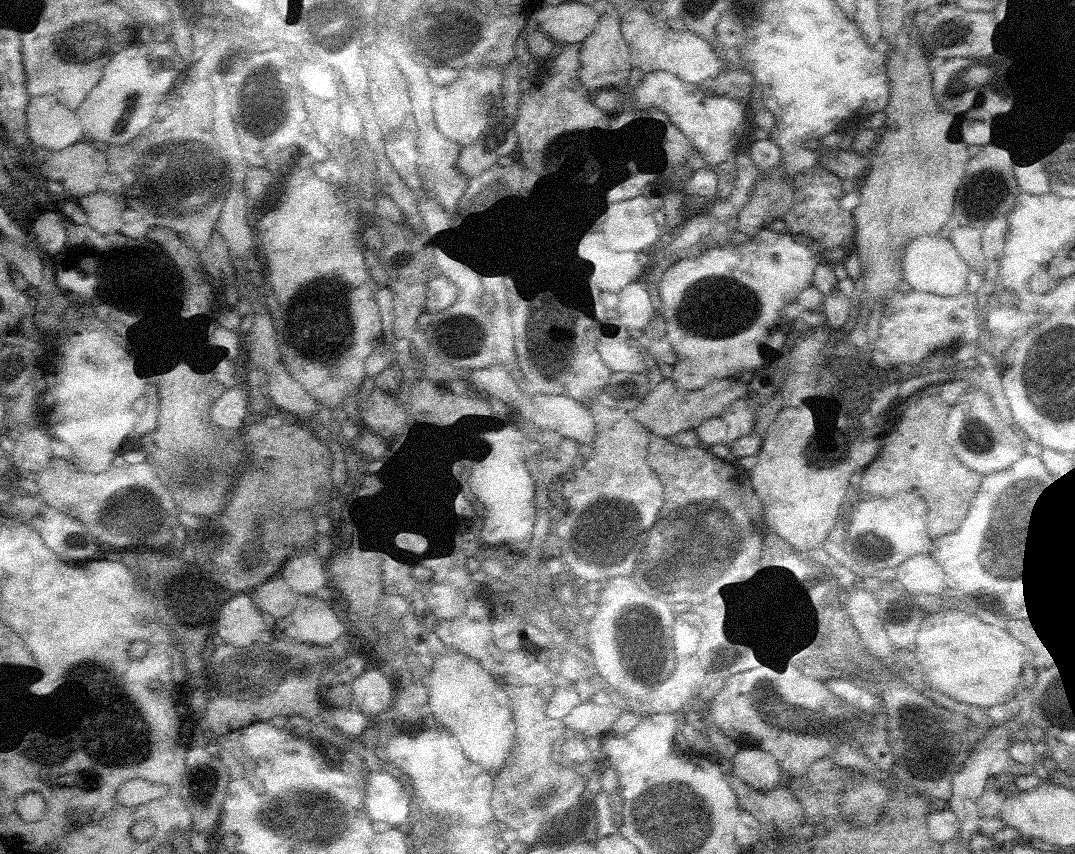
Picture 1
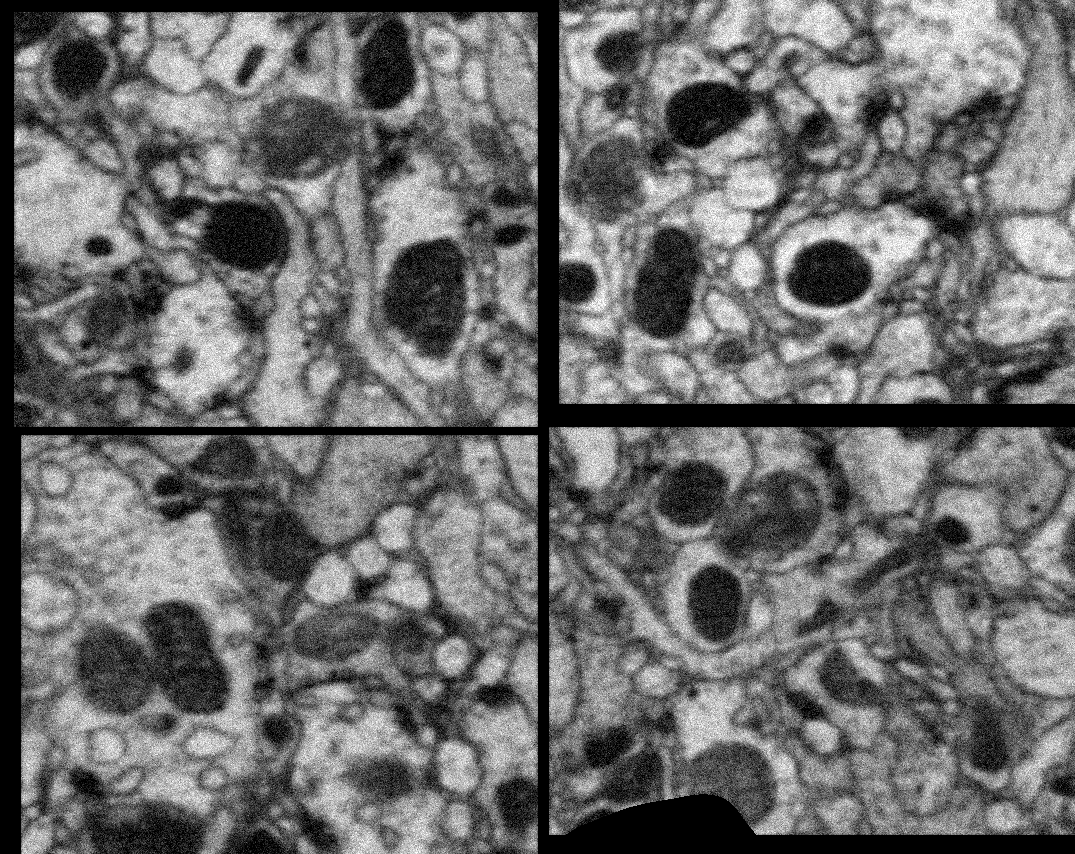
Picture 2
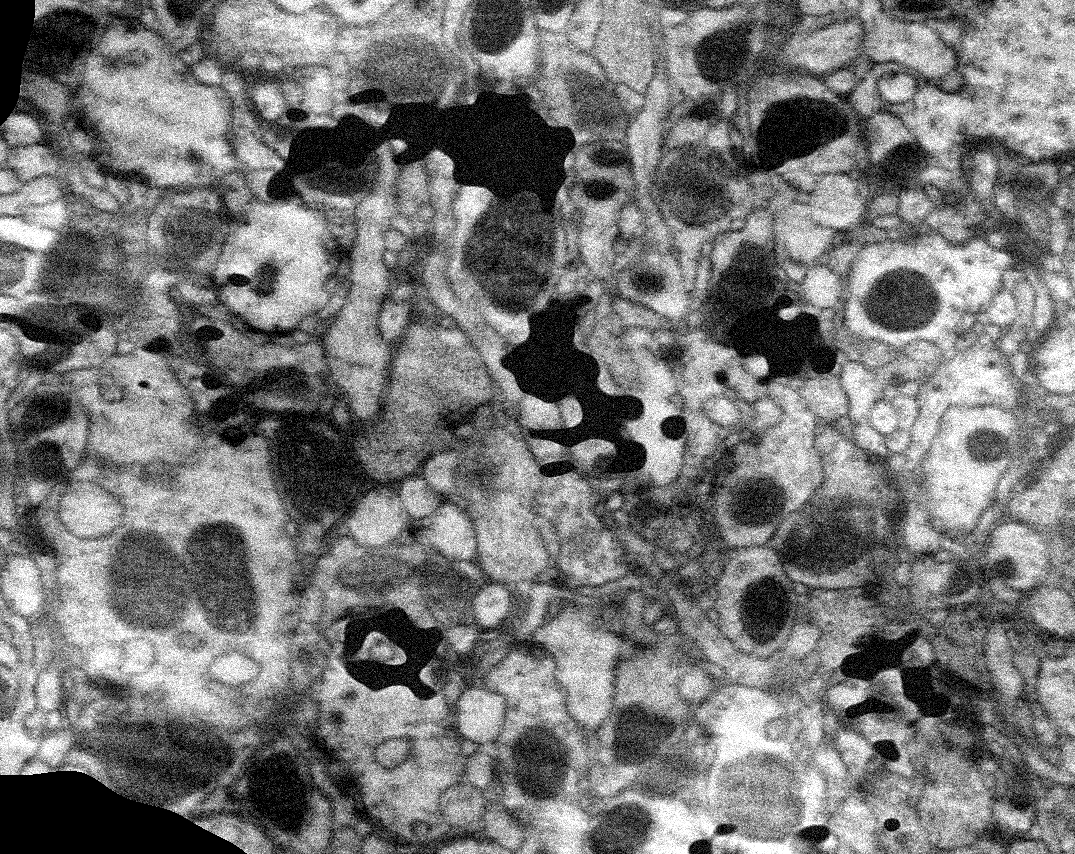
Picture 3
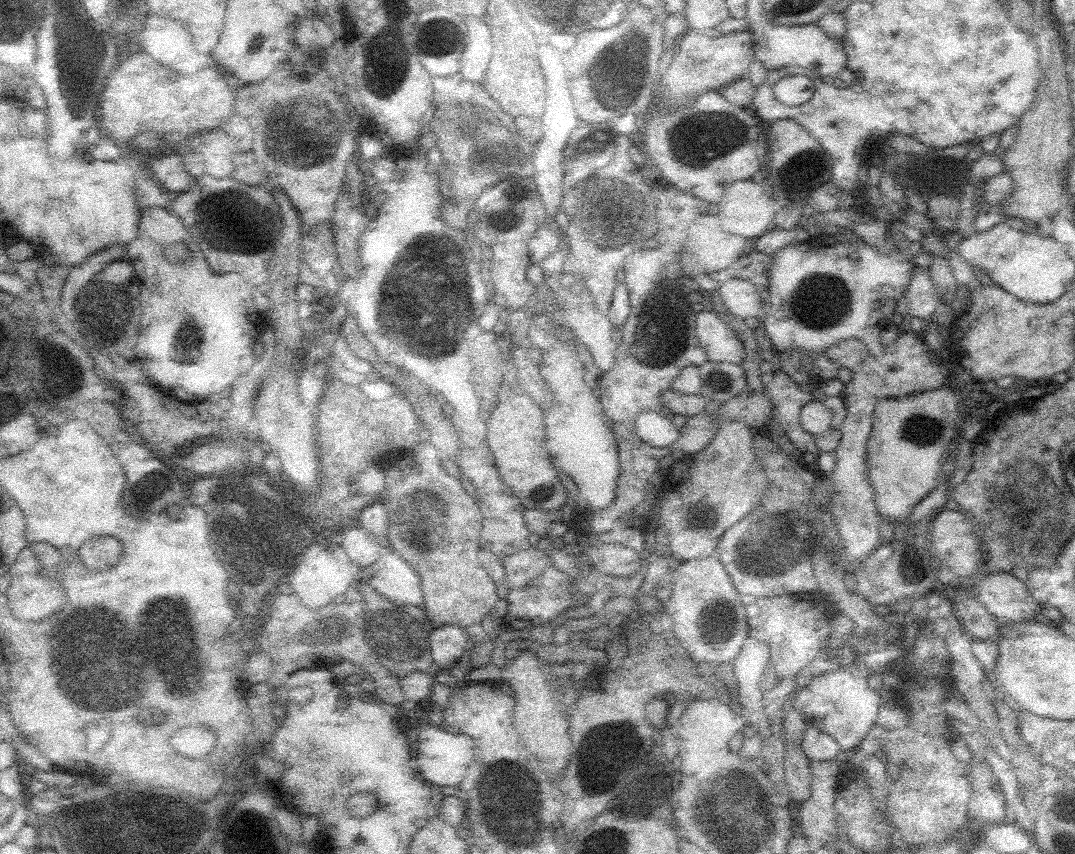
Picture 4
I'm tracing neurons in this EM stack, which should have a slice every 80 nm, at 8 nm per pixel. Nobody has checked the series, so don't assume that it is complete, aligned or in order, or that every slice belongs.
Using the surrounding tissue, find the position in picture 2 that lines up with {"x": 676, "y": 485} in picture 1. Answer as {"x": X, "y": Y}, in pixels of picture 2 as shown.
{"x": 764, "y": 452}

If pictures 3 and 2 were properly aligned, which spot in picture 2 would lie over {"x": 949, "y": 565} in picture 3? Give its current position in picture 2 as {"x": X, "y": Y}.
{"x": 893, "y": 536}

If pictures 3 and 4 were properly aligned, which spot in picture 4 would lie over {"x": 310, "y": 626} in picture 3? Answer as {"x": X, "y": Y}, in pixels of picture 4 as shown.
{"x": 267, "y": 688}

